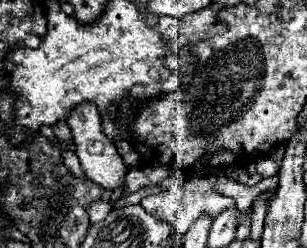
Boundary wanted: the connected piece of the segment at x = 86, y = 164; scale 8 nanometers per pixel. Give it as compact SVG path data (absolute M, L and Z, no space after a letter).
M83 104L83 108L75 108L75 112L71 112L71 120L67 120L71 134L73 134L73 142L77 146L77 156L81 160L81 168L85 172L85 176L95 182L101 184L103 188L115 190L115 188L125 188L125 174L127 174L127 166L123 164L121 156L117 154L117 148L109 144L109 140L103 136L101 124L99 124L99 112L95 112L95 104Z

